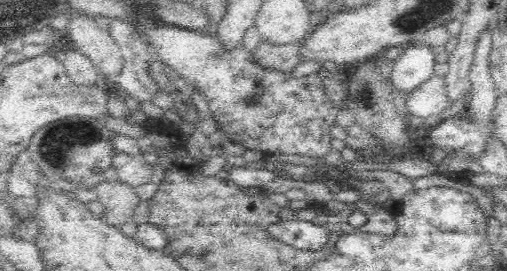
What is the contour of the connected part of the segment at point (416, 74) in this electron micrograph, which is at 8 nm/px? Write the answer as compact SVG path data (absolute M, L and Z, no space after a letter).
M428 44L411 46L394 61L390 84L397 94L408 96L433 73L435 55Z

